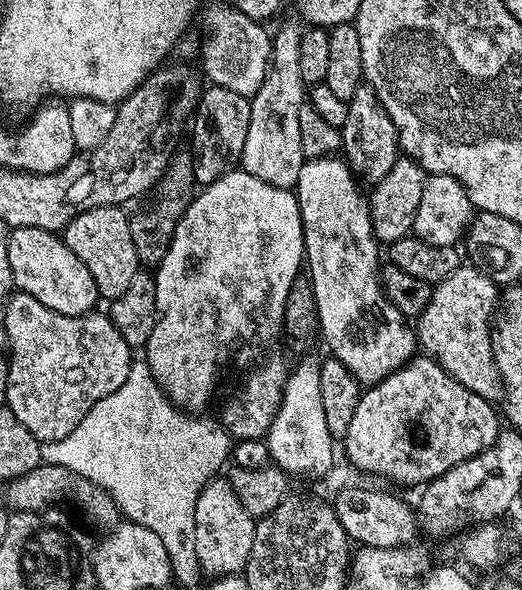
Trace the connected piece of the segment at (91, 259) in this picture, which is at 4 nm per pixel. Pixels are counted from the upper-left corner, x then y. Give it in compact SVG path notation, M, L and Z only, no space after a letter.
M97 206L76 215L67 223L64 237L68 248L84 260L84 268L92 272L96 288L103 299L113 300L125 292L128 284L140 273L140 263L136 256L136 244L132 240L130 219L122 206Z

